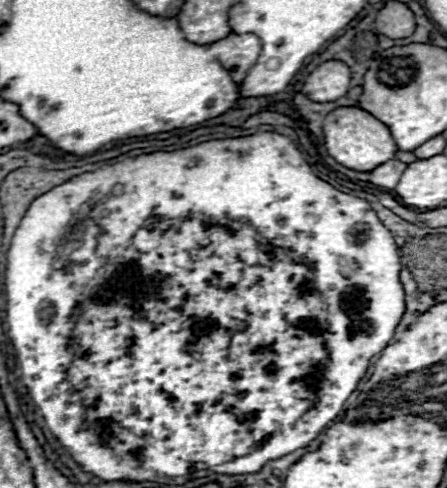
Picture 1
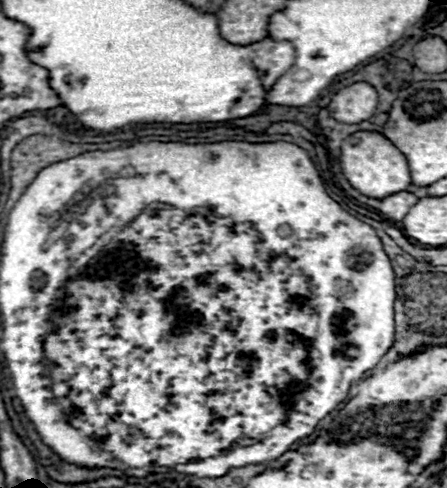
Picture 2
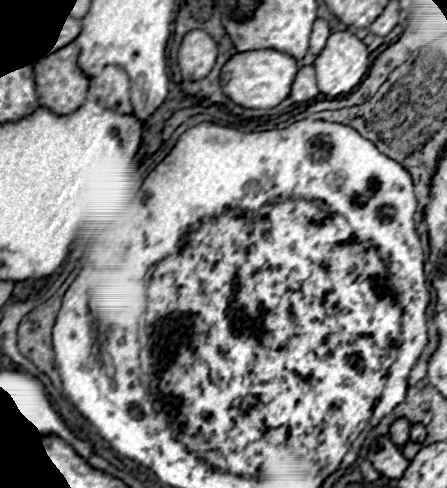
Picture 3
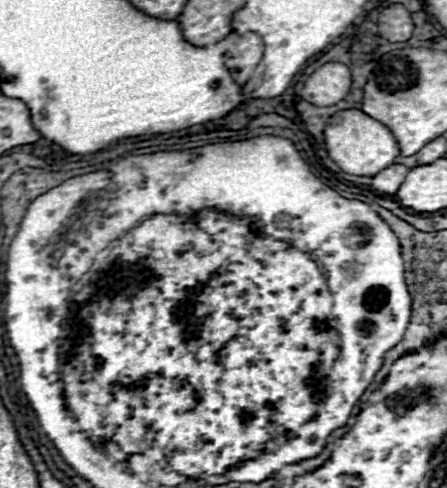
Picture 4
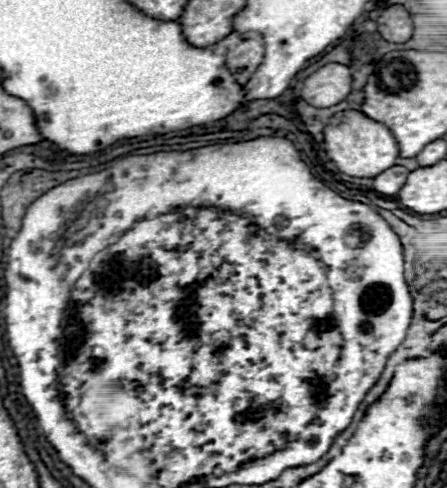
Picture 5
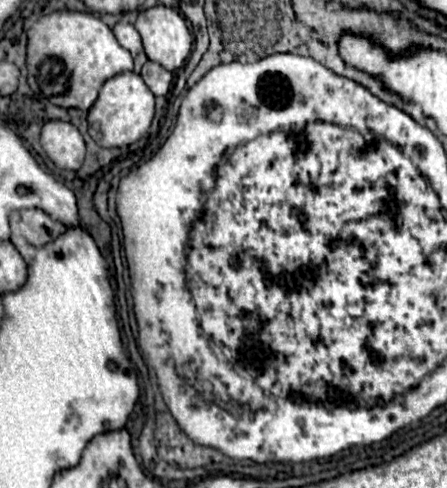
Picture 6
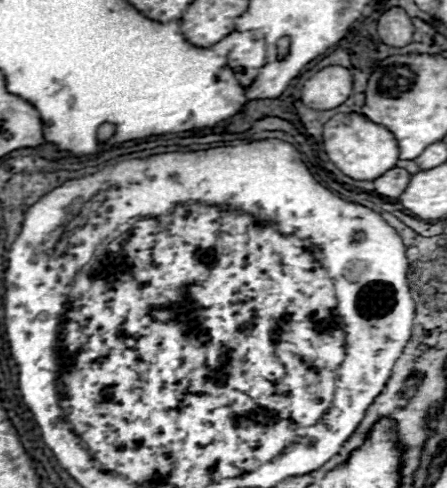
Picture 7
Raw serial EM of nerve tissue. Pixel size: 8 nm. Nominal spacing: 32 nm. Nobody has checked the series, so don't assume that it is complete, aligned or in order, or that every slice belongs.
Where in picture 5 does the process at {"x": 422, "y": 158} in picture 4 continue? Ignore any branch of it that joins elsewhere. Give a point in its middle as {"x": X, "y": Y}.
{"x": 437, "y": 150}

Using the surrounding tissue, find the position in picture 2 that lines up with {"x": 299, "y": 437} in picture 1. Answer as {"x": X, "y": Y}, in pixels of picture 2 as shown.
{"x": 264, "y": 447}

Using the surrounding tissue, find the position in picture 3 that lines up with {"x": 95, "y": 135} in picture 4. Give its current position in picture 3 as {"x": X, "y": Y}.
{"x": 55, "y": 246}

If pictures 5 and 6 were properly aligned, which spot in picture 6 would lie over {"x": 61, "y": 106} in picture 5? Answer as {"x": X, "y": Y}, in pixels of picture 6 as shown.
{"x": 90, "y": 410}

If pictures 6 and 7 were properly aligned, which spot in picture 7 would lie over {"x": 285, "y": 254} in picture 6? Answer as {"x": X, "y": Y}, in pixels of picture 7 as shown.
{"x": 212, "y": 305}

